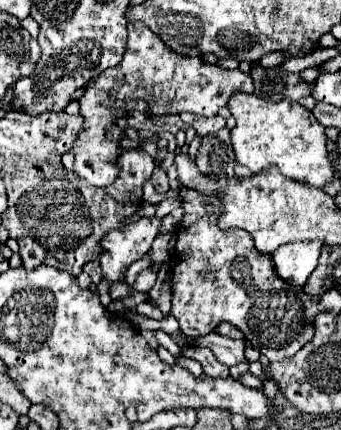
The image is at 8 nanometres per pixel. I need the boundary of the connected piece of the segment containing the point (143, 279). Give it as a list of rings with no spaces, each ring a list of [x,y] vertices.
[[[151,261],[151,263],[149,263],[149,267],[147,267],[147,269],[143,269],[143,271],[137,275],[137,281],[135,281],[135,285],[133,285],[133,287],[135,287],[135,289],[139,289],[139,291],[149,291],[149,289],[153,287],[153,283],[155,283],[155,277],[157,277],[157,275],[155,275],[155,271],[153,271],[155,267],[157,267],[157,263],[155,263],[155,261]]]

